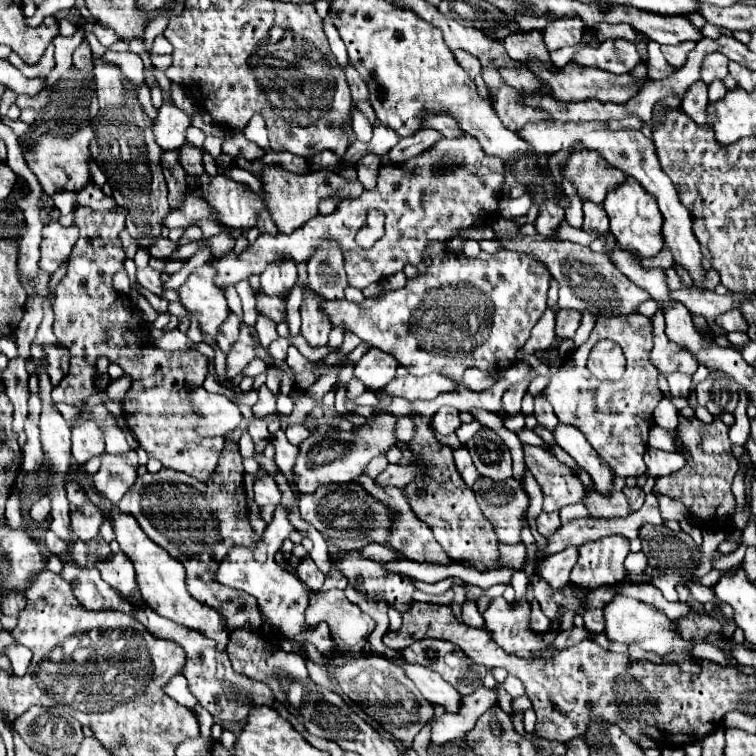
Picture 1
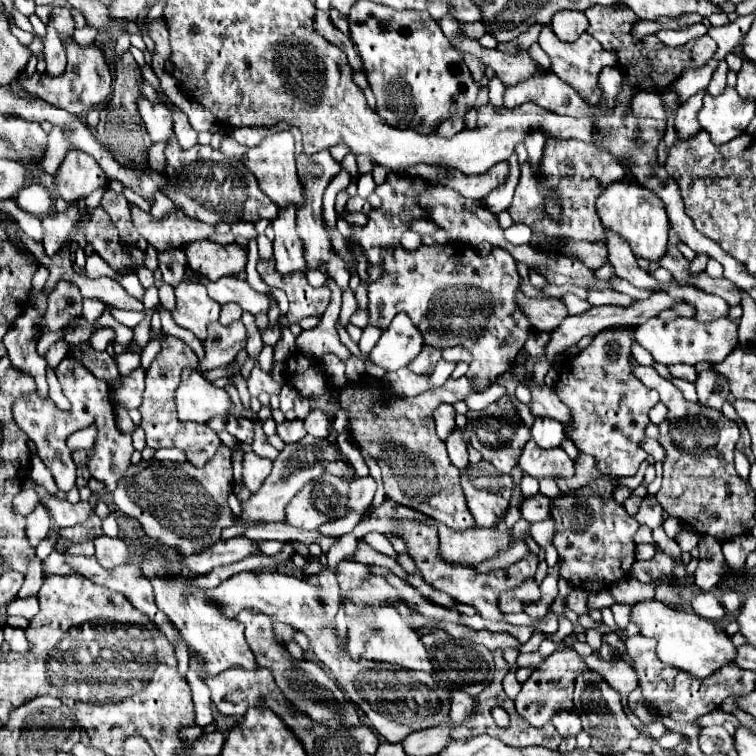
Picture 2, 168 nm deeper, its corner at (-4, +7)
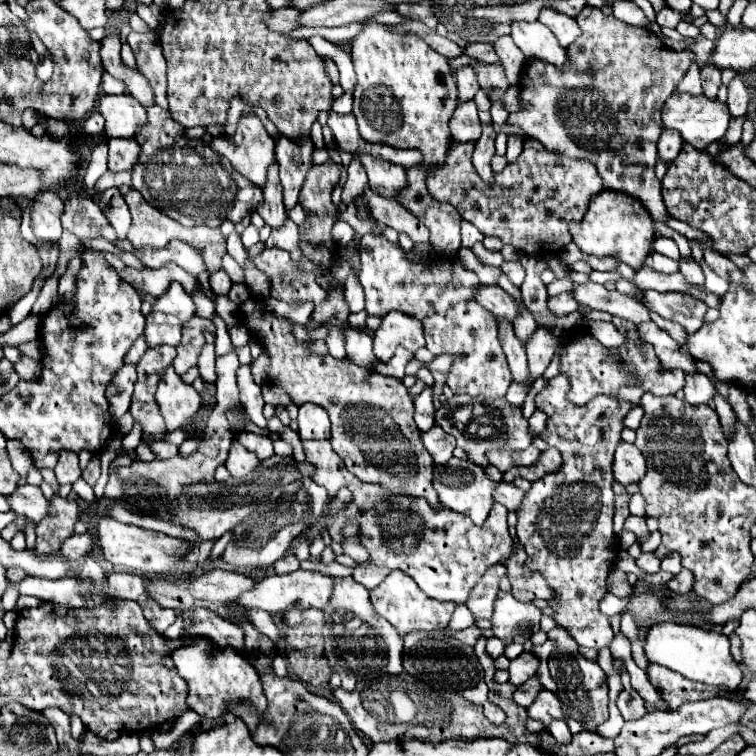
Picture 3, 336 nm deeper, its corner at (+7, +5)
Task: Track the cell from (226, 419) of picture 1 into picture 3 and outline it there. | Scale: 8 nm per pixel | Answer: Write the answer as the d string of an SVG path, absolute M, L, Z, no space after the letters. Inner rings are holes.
M168 367L156 389L156 403L166 419L166 429L174 431L192 423L202 407L200 393L182 381L182 377Z

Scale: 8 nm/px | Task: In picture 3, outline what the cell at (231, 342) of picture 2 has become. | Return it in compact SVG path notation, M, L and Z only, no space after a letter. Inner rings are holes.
M192 317L184 329L182 329L182 343L176 347L178 355L174 359L174 369L176 373L186 373L190 367L196 365L198 355L202 351L202 345L206 343L204 333L210 331L212 335L216 335L216 325L210 319L202 319L202 317Z

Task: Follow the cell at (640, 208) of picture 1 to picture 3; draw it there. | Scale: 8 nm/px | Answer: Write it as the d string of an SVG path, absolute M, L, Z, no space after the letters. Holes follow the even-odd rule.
M600 191L596 197L592 197L582 223L572 225L572 237L574 243L588 255L614 255L632 269L640 269L646 263L650 245L654 241L654 221L644 205L640 205L640 201L634 197L616 191Z

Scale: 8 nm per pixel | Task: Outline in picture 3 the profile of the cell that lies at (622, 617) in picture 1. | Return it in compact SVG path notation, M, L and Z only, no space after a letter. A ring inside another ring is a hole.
M670 621L654 623L646 631L644 653L646 653L648 661L660 663L690 681L698 681L698 683L712 685L712 687L724 685L726 689L740 691L742 671L730 655L728 637L722 633L708 631L708 629L702 629L696 625L682 625L682 623L670 623Z

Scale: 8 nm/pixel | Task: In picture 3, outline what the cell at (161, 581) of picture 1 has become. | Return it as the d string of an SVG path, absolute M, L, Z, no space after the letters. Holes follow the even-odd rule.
M194 623L186 625L180 641L184 643L182 647L172 651L172 659L176 663L178 675L188 683L190 693L188 693L188 709L196 711L200 717L206 719L220 719L224 713L224 701L232 699L252 699L256 705L258 713L264 713L266 709L266 697L262 693L262 683L258 677L258 671L248 663L246 657L236 653L232 647L218 647L212 639L202 637L202 635L192 635L190 629Z

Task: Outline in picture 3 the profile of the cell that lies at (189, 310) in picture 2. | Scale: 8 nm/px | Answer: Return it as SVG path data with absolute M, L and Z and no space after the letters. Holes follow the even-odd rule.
M172 283L164 295L156 299L150 315L146 317L146 341L150 347L156 345L180 345L182 325L196 315L192 297L180 283Z

